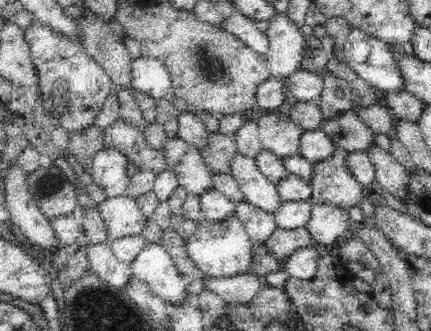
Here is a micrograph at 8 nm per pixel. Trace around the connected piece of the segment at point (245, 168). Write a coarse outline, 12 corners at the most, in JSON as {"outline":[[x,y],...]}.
{"outline":[[237,152],[232,175],[243,200],[276,214],[284,200],[255,159]]}

